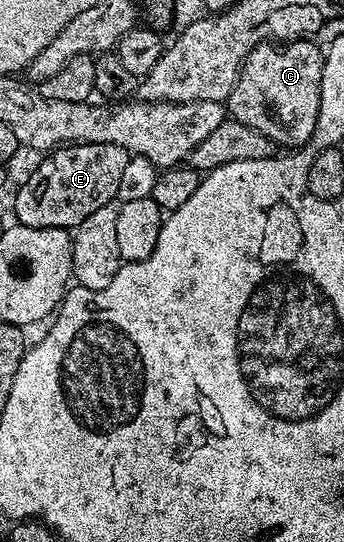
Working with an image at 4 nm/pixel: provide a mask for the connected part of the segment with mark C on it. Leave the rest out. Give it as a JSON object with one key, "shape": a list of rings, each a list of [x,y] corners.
{"shape":[[[307,38],[282,46],[275,42],[257,45],[245,58],[231,97],[225,101],[230,119],[261,130],[276,146],[300,149],[317,123],[324,53],[322,47],[319,49]]]}

